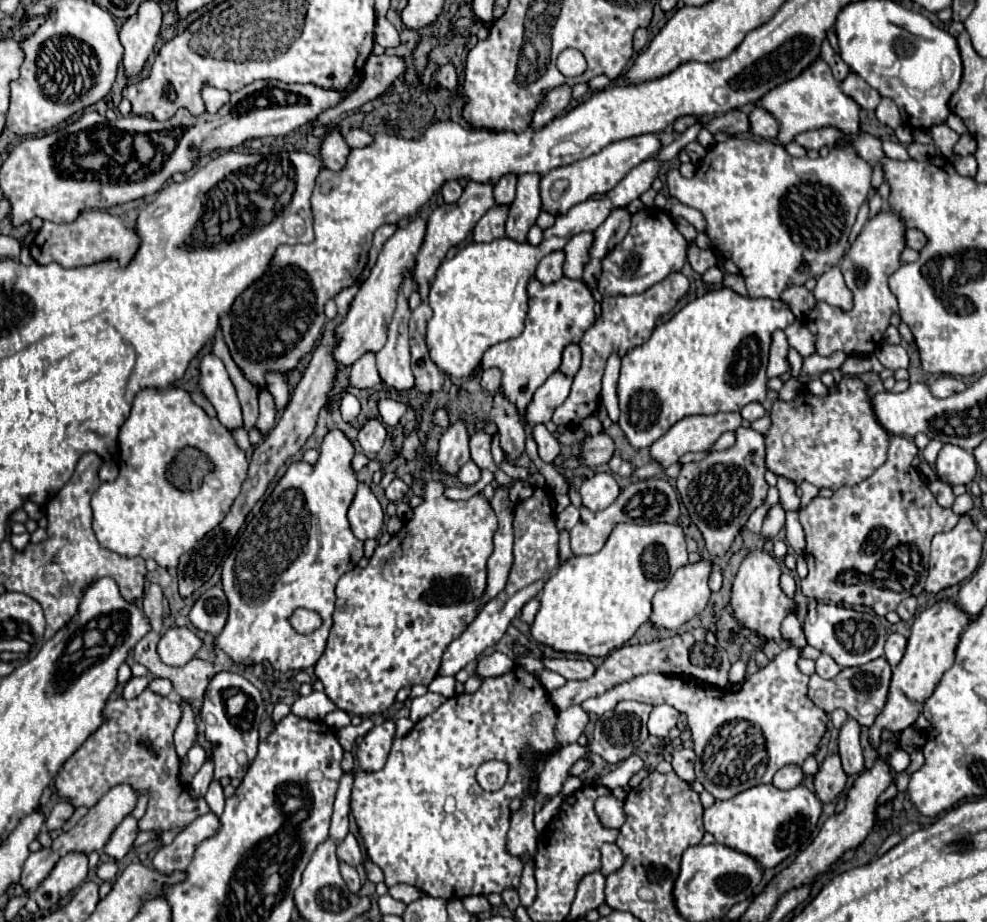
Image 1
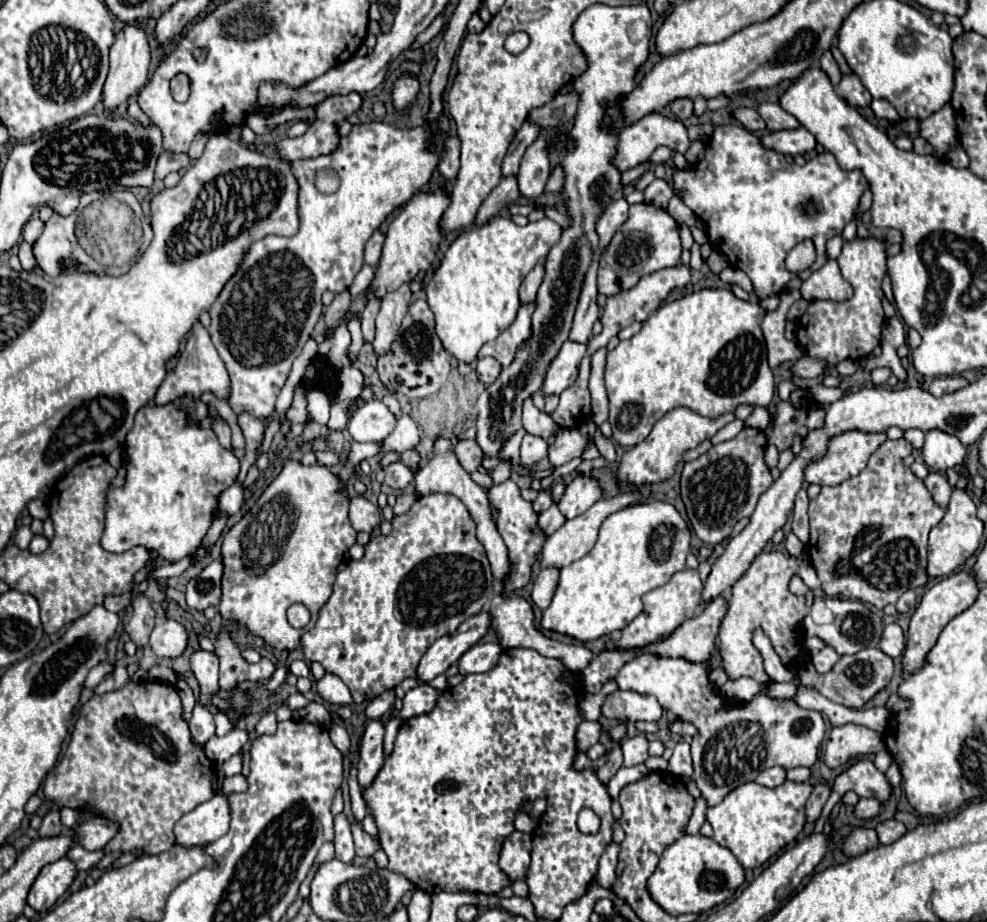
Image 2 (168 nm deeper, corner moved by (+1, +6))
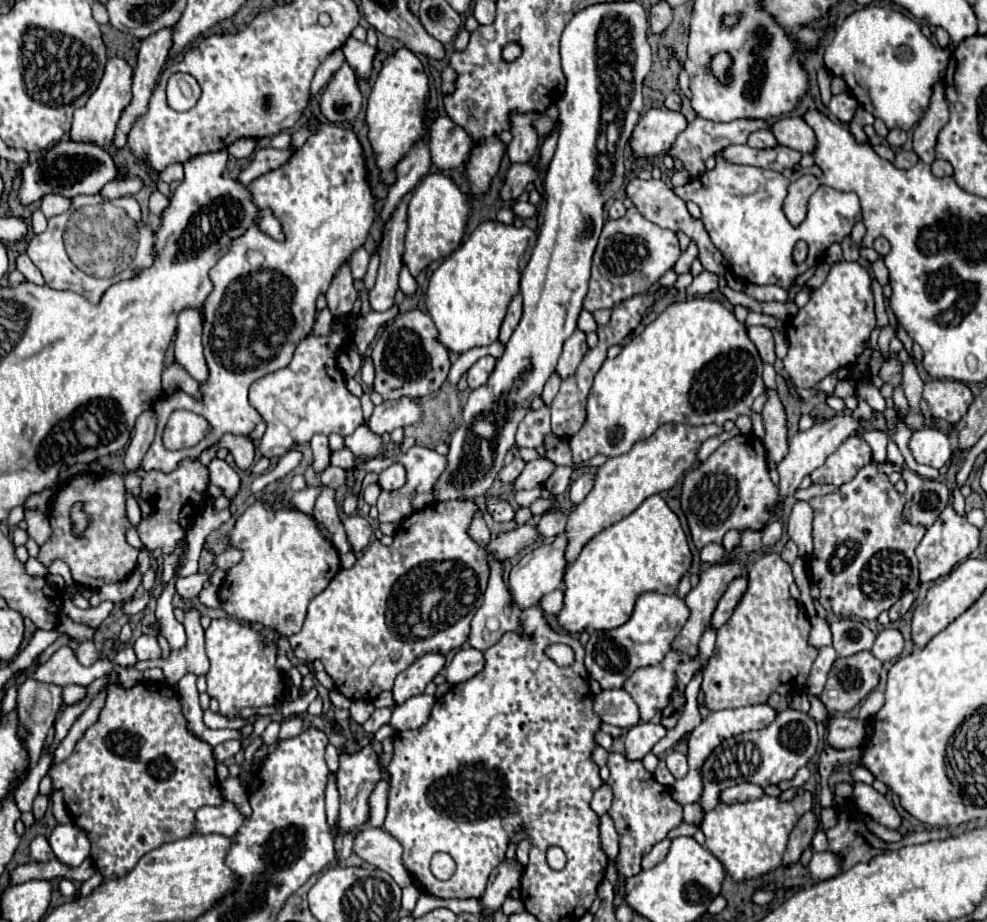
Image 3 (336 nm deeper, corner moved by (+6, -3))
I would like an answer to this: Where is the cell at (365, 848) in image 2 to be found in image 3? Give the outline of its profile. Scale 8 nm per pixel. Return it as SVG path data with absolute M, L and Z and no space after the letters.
M365 826L363 830L359 830L355 834L353 852L371 866L389 872L401 888L413 884L411 874L405 870L401 862L401 854L403 854L401 844L381 828Z

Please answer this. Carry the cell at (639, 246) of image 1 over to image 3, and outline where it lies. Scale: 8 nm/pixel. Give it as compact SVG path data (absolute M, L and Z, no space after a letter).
M629 208L619 220L607 220L593 256L593 270L585 308L595 312L599 308L613 308L621 300L647 292L659 278L675 266L679 258L679 242L673 230L663 230L657 224L645 220L637 208Z

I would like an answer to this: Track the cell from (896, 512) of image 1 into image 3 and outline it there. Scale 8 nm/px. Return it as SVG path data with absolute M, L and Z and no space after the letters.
M871 460L857 476L843 484L837 492L815 496L809 506L815 512L813 520L813 552L807 558L807 568L811 572L813 584L821 590L819 604L837 616L859 616L865 620L875 620L883 610L889 610L905 592L919 590L919 560L915 548L919 546L925 526L909 524L903 520L903 510L907 498L895 490L887 474L877 470L875 460Z

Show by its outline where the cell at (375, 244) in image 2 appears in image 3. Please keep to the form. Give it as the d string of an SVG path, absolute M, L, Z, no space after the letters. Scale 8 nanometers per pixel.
M359 248L359 250L351 256L349 266L351 266L351 272L353 272L353 278L355 278L355 280L361 280L361 278L365 276L369 258L371 258L371 254L369 254L365 248Z

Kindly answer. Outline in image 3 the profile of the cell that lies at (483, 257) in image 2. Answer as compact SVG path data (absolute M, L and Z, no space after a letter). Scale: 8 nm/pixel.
M483 222L477 230L451 252L433 272L425 294L425 306L433 318L439 342L457 354L473 346L489 346L499 338L507 306L519 292L519 278L531 256L537 234L523 226L505 226L501 222Z

